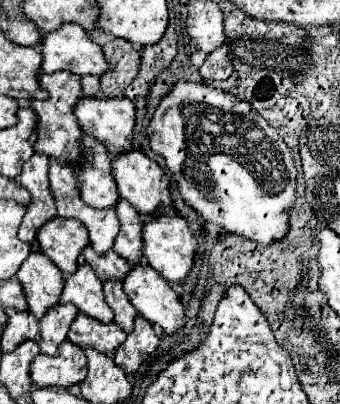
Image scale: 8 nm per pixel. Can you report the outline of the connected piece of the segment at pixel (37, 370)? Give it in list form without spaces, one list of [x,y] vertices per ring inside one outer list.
[[[64,340],[58,346],[56,356],[38,354],[30,364],[30,376],[36,386],[70,386],[86,378],[84,350]]]

